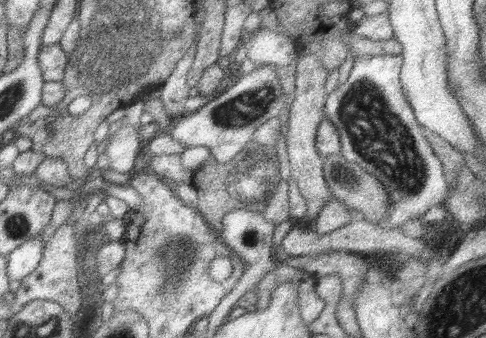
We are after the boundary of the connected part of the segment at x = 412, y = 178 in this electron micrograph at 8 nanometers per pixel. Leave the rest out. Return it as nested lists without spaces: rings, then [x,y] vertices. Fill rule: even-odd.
[[[379,54],[363,56],[353,62],[351,74],[337,90],[327,96],[325,118],[337,128],[341,140],[341,156],[347,162],[359,164],[375,176],[389,194],[389,214],[381,220],[381,228],[395,230],[407,220],[421,220],[433,208],[441,206],[449,192],[443,176],[443,164],[425,138],[425,128],[417,122],[411,104],[407,102],[399,72],[403,56]]]

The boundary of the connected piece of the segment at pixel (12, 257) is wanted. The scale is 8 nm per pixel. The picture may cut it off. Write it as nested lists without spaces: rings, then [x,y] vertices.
[[[41,236],[33,238],[31,242],[21,244],[7,256],[7,278],[11,282],[21,282],[31,272],[37,270],[45,246],[41,244]]]

